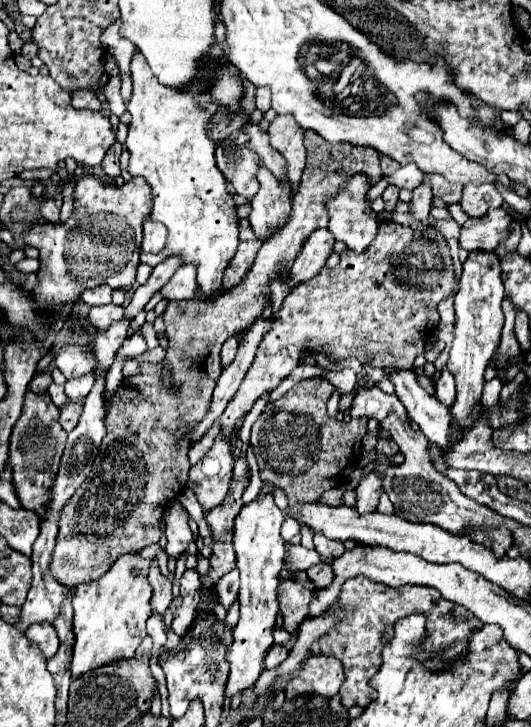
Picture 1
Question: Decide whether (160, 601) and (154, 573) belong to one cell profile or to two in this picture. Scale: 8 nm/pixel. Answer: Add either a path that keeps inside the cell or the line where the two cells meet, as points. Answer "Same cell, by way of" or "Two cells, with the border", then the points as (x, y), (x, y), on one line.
Same cell, by way of (158, 587)

